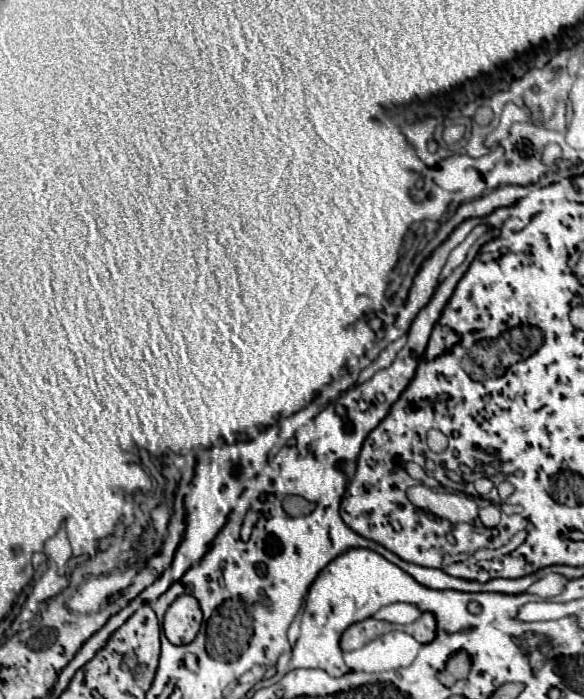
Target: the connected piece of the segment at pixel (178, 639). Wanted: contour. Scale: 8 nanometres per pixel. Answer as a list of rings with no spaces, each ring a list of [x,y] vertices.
[[[181,595],[167,609],[163,631],[171,643],[187,645],[199,633],[201,621],[203,621],[203,615],[197,599],[191,595]]]

